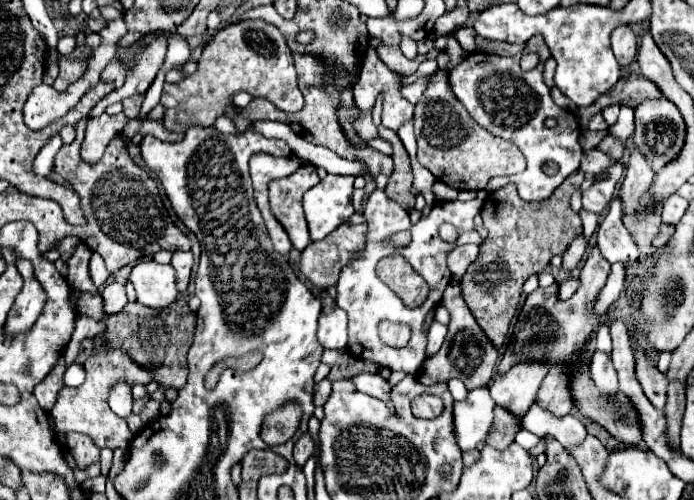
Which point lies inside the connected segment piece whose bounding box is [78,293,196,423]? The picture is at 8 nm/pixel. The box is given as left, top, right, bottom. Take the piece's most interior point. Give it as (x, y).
(160, 338)

